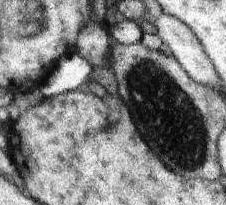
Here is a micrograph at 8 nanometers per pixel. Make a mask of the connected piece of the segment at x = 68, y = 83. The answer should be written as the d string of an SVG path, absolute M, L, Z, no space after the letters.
M74 50L57 60L56 67L39 86L39 90L45 98L77 91L88 80L92 70L90 62Z

